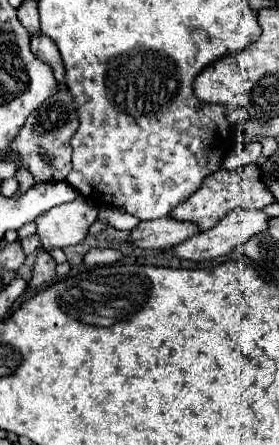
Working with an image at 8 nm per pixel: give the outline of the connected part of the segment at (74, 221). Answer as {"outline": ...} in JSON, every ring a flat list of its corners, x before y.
{"outline":[[83,195,75,201,57,205,35,219,37,235,41,247,45,251,53,247,69,247,77,245,85,239,89,227,95,223,99,213,99,205]]}

